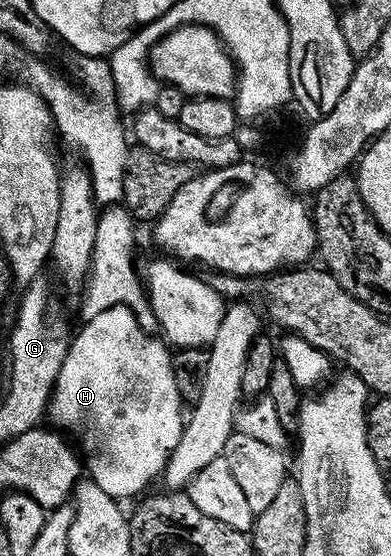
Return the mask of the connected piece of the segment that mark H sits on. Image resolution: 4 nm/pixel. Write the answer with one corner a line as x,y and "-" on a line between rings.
126,305
100,311
84,324
71,337
63,367
59,367
57,382
53,384
53,397
47,410
48,420
53,420
52,424
68,434
77,445
81,444
79,453
84,468
89,468
88,476
99,487
103,487
107,495
124,499
136,493
144,494
144,489
156,477
158,480
164,474
169,456
175,451
181,433
185,430
186,418
181,417
183,402
179,387
176,386
174,354
160,336
141,329
136,315

